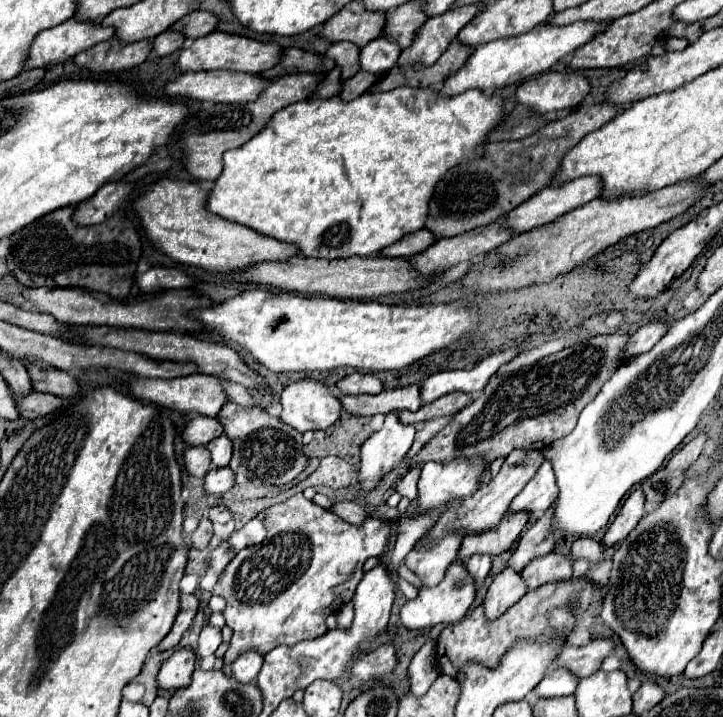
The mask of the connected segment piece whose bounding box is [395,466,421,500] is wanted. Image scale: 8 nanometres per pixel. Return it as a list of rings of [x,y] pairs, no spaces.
[[[415,466],[415,468],[411,468],[401,480],[399,480],[399,484],[397,484],[397,492],[401,494],[401,496],[407,496],[409,500],[415,500],[417,498],[417,480],[419,480],[419,466]]]

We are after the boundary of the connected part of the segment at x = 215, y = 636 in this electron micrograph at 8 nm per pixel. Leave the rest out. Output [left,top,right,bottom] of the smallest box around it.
[197,626,221,658]

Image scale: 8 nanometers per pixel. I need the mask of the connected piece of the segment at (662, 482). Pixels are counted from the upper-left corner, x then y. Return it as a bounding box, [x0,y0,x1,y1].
[641,434,707,504]

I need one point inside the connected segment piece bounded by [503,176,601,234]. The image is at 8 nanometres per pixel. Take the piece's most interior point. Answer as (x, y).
(548, 204)

